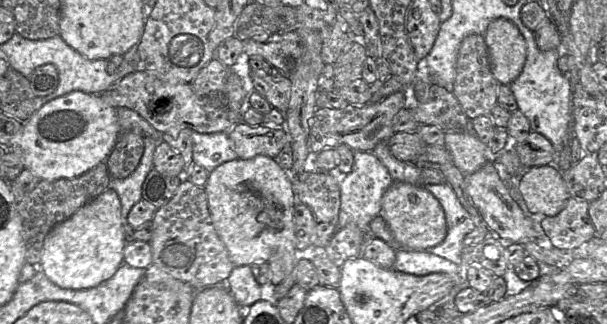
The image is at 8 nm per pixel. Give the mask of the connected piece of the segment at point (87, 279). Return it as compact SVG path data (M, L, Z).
M107 188L50 229L43 242L38 267L61 288L89 289L115 274L124 261L124 246L120 198L115 190Z

